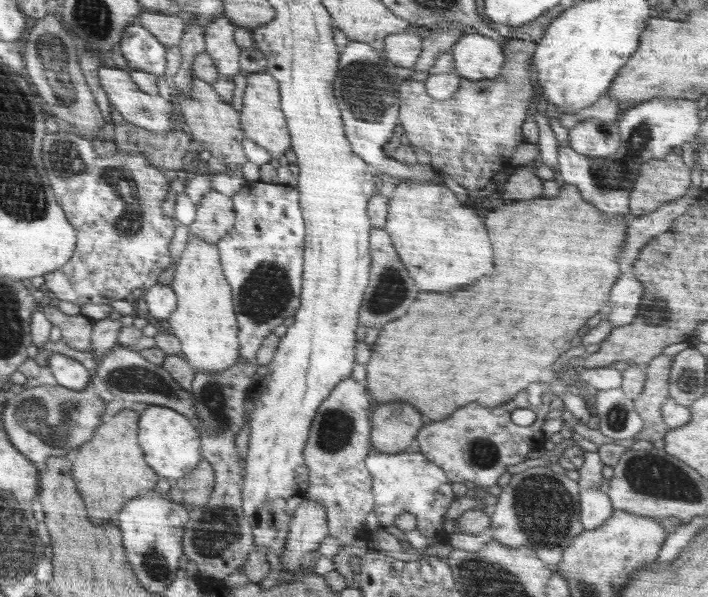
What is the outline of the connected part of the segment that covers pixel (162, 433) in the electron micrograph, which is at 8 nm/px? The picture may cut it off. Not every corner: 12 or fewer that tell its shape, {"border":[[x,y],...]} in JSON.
{"border":[[148,405],[139,444],[174,482],[202,459],[202,436],[183,413]]}

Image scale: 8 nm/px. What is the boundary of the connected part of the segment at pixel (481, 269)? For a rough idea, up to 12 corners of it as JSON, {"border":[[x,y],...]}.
{"border":[[400,183],[384,230],[420,290],[492,272],[484,222],[446,186]]}

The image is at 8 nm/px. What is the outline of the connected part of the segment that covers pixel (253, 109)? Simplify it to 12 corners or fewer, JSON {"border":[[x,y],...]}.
{"border":[[247,74],[244,136],[279,159],[290,148],[279,81]]}

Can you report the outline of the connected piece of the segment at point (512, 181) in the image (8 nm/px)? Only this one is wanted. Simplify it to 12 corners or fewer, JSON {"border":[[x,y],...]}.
{"border":[[518,167],[501,193],[505,202],[542,197],[531,167]]}

